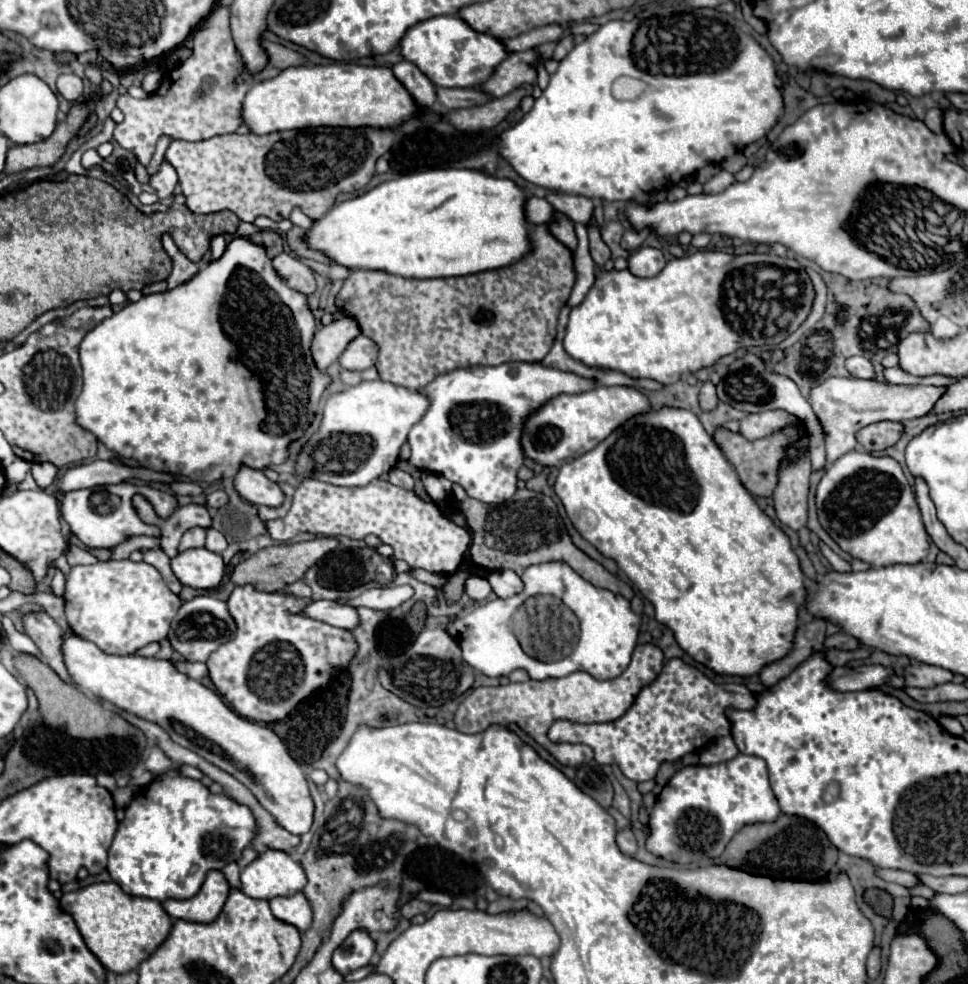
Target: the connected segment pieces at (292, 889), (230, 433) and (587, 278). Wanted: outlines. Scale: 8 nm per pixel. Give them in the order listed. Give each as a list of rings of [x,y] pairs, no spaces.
[[[267,850],[259,854],[259,858],[253,860],[249,866],[245,866],[241,872],[241,890],[247,896],[259,898],[259,900],[273,900],[277,896],[283,896],[283,898],[293,896],[303,890],[305,882],[307,878],[301,864],[297,864],[289,854],[279,852],[279,850]]]
[[[235,236],[227,244],[223,256],[209,262],[191,280],[173,290],[149,294],[143,296],[139,302],[123,306],[117,314],[103,320],[83,338],[79,346],[79,358],[83,366],[83,392],[77,398],[77,422],[85,430],[91,430],[109,450],[117,452],[119,456],[135,460],[139,466],[145,468],[179,474],[193,482],[219,482],[223,478],[233,478],[237,470],[241,470],[241,466],[263,470],[275,464],[283,464],[289,458],[289,444],[301,438],[303,432],[309,428],[315,412],[319,410],[323,390],[331,384],[331,378],[323,370],[317,370],[311,356],[311,340],[315,330],[317,320],[309,308],[307,296],[287,286],[287,282],[273,270],[265,246],[251,242],[249,236]]]
[[[575,224],[575,232],[579,238],[579,248],[575,250],[575,268],[577,268],[577,282],[569,298],[569,308],[579,306],[585,300],[585,294],[593,288],[597,266],[591,260],[589,254],[589,240],[587,240],[587,228],[585,224]]]

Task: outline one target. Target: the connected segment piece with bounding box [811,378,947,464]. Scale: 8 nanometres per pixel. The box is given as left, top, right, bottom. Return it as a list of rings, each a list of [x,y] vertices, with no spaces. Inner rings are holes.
[[[827,378],[813,386],[811,406],[819,416],[827,434],[827,462],[835,462],[839,456],[857,448],[857,430],[881,422],[881,420],[907,420],[923,418],[933,412],[937,398],[945,394],[947,386],[895,386],[879,380],[855,380],[855,378]]]

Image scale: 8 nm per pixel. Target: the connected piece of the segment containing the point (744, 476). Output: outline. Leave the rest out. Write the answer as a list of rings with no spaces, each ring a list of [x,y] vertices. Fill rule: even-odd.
[[[719,428],[715,432],[717,446],[725,452],[727,460],[735,466],[735,470],[737,470],[743,486],[751,494],[755,494],[755,496],[771,496],[773,494],[773,488],[777,484],[777,468],[779,468],[779,462],[783,458],[789,458],[789,456],[795,454],[795,450],[789,448],[789,444],[793,440],[797,440],[797,438],[799,438],[799,430],[783,430],[779,434],[773,434],[773,436],[761,438],[761,440],[753,440],[753,442],[747,440],[747,438],[743,438],[741,434],[733,434],[733,432],[725,430],[725,428]]]

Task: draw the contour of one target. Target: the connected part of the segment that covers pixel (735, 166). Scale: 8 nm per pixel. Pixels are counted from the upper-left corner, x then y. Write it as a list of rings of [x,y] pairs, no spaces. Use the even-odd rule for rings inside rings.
[[[739,152],[739,154],[735,154],[735,156],[729,156],[727,160],[723,160],[723,164],[721,164],[721,166],[723,166],[727,172],[731,172],[731,174],[737,174],[737,172],[739,172],[739,170],[741,170],[745,164],[747,164],[747,158],[745,158],[745,156]]]

